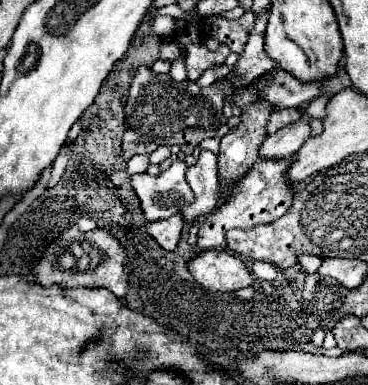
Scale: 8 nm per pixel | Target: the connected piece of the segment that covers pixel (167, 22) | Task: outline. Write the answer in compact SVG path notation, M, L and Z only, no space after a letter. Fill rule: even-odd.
M157 17L153 23L153 31L159 33L163 39L171 37L175 33L175 29L177 29L177 19L173 19L173 17Z

